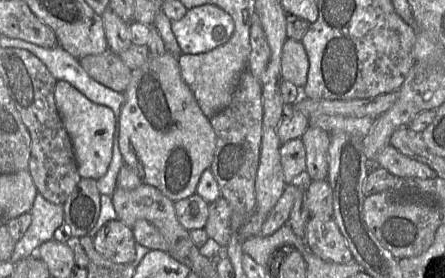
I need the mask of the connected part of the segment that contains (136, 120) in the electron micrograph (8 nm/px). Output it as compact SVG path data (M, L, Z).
M168 51L155 57L149 53L146 63L132 71L124 94L119 136L124 164L173 202L195 194L202 173L212 164L216 135L183 80L177 57Z

